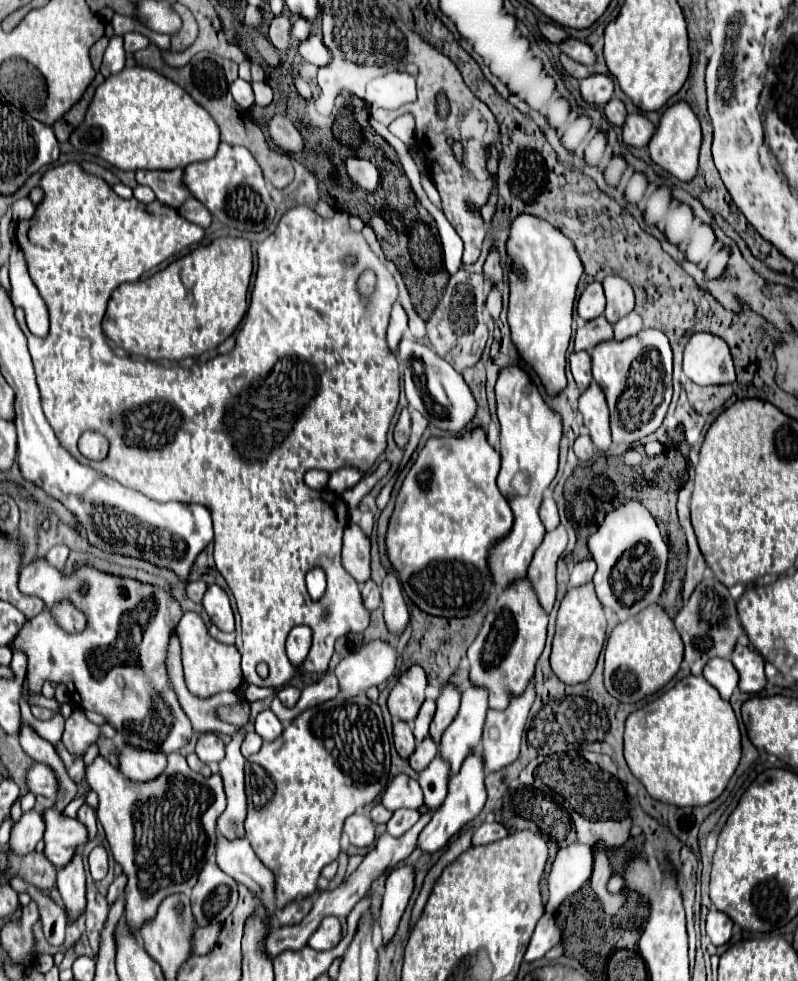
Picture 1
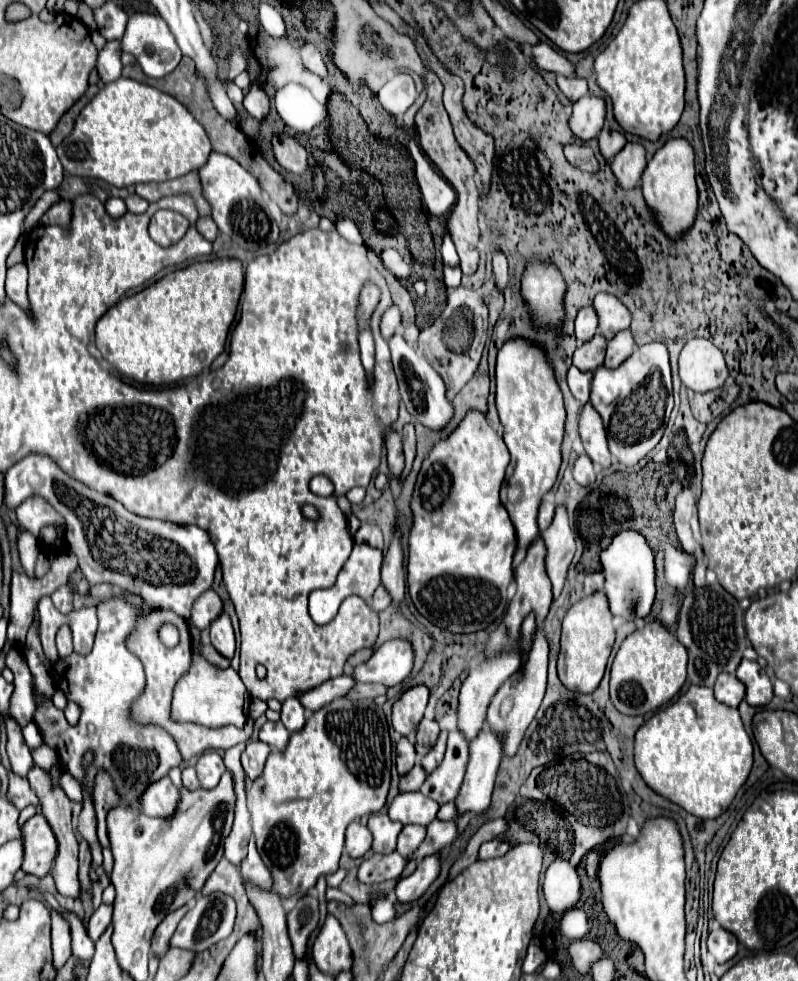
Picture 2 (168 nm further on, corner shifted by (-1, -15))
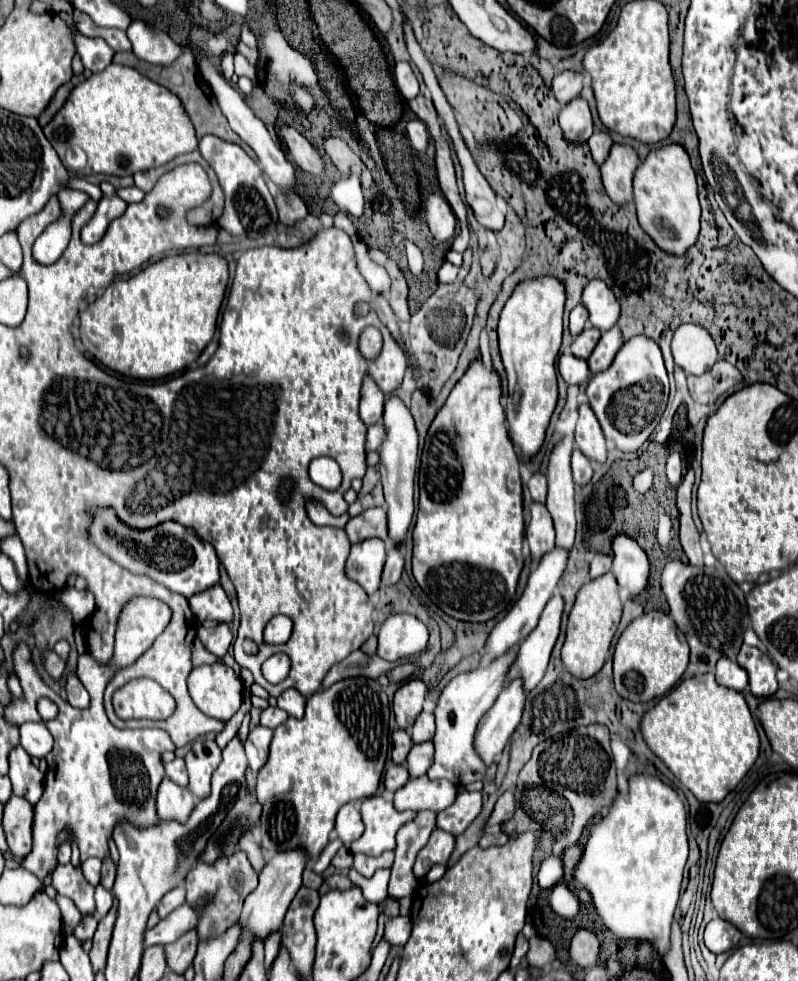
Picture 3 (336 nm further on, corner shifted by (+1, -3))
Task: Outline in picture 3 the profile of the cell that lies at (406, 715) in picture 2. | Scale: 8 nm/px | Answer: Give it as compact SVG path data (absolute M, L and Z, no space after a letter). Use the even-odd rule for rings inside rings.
M413 678L409 682L405 682L393 698L393 712L395 712L395 720L397 726L403 730L411 730L415 718L421 712L423 700L425 700L425 684L419 678Z

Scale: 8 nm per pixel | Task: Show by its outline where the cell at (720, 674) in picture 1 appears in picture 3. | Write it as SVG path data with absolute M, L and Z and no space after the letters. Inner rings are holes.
M721 658L717 662L717 682L721 686L741 692L747 686L747 672L737 662L733 662L729 658Z

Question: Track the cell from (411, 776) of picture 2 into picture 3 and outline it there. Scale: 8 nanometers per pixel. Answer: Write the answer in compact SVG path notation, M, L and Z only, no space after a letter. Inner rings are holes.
M391 766L391 768L385 772L385 790L389 790L389 792L399 790L399 788L409 780L407 774L409 774L409 772L407 772L405 766Z

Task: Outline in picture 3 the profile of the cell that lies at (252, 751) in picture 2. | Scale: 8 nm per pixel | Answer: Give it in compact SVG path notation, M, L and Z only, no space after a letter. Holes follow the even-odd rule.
M257 726L255 730L249 732L247 742L245 742L245 752L247 752L247 758L249 758L251 772L257 774L265 766L265 762L269 758L271 738L273 738L273 730L269 730L265 726Z

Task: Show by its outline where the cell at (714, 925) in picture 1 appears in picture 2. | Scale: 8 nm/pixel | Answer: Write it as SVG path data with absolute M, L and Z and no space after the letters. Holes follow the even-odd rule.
M723 928L711 930L709 936L707 936L707 948L719 964L731 960L737 954L737 944L739 944L737 938L731 932L723 930Z

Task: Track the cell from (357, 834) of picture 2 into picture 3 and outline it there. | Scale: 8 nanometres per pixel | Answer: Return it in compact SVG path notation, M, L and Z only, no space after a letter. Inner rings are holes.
M349 802L337 812L335 830L337 830L337 836L343 840L345 846L349 846L353 840L357 840L361 836L363 820L361 820L361 814L359 814L355 804Z

